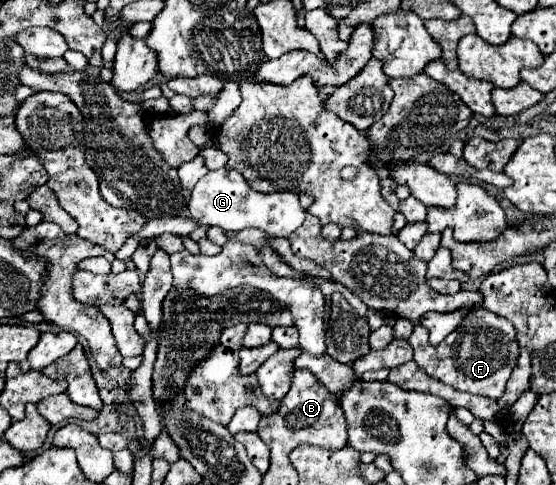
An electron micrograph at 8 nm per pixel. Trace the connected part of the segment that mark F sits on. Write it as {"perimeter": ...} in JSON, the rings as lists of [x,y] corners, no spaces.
{"perimeter":[[[482,307],[472,309],[466,319],[462,319],[462,325],[438,345],[430,345],[428,329],[424,325],[416,325],[408,341],[414,347],[414,361],[426,375],[440,379],[458,391],[488,397],[500,397],[504,393],[506,381],[516,367],[520,353],[514,325],[508,319]]]}

